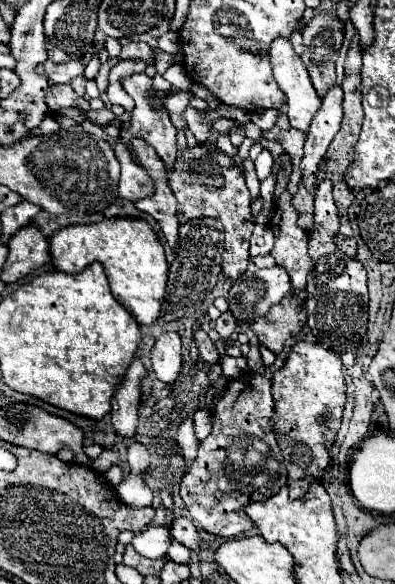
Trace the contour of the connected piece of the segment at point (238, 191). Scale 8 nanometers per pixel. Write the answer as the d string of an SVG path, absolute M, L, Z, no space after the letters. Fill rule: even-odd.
M197 144L195 148L187 148L179 152L179 160L183 160L191 170L171 170L169 184L179 202L177 218L179 222L187 222L201 216L215 216L225 226L225 252L223 252L223 274L231 282L245 270L249 262L249 236L253 232L253 216L251 216L251 196L245 186L245 176L241 168L223 152L215 152L209 156L205 144Z

